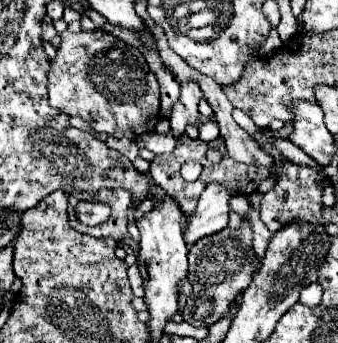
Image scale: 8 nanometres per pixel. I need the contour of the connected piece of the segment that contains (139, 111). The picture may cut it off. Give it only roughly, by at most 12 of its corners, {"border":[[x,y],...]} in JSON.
{"border":[[101,28],[61,34],[49,104],[95,132],[159,122],[139,48]]}

